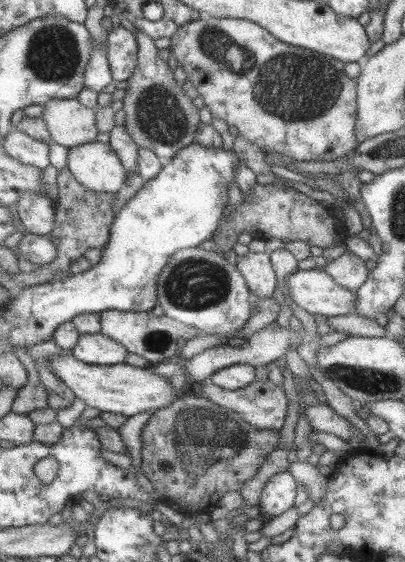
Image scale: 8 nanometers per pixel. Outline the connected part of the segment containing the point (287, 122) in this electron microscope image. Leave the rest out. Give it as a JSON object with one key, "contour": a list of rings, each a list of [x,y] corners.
{"contour":[[[204,16],[195,22],[183,26],[177,34],[171,38],[171,48],[177,65],[181,66],[188,76],[188,80],[197,89],[204,104],[211,110],[215,119],[223,120],[227,125],[237,128],[239,134],[263,149],[267,147],[277,153],[287,155],[292,160],[333,160],[353,152],[357,145],[355,140],[355,120],[356,120],[356,82],[355,79],[347,77],[344,72],[344,65],[337,59],[333,59],[323,54],[318,54],[313,50],[307,50],[299,46],[291,46],[281,42],[264,27],[257,26],[257,23],[243,20],[242,18],[215,18]]]}

